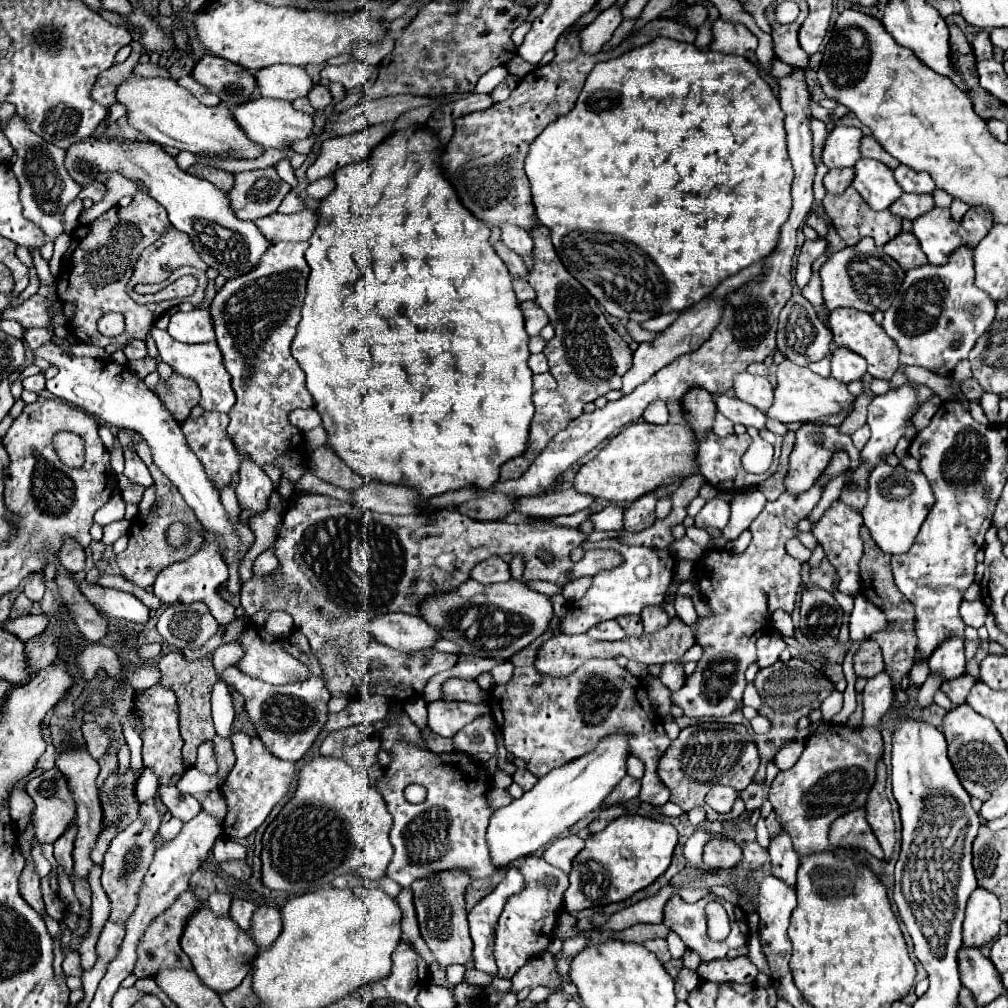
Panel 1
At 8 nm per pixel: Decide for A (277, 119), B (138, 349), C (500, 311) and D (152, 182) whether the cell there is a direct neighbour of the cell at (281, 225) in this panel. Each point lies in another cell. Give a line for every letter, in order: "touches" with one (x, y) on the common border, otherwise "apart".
A: apart
B: apart
C: touches (315, 226)
D: touches (261, 233)

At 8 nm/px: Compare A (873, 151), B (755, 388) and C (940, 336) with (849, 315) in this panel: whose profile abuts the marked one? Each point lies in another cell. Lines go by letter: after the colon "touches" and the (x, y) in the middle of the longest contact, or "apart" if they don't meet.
A: apart
B: apart
C: touches (894, 343)

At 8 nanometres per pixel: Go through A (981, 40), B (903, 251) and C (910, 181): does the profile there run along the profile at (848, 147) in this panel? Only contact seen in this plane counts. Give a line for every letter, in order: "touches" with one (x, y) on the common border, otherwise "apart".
A: apart
B: apart
C: apart

